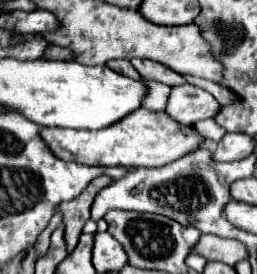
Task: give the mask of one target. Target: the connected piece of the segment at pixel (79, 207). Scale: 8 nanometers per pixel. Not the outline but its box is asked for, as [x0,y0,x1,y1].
[59,177,111,253]

